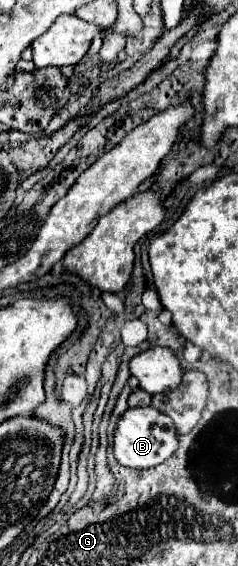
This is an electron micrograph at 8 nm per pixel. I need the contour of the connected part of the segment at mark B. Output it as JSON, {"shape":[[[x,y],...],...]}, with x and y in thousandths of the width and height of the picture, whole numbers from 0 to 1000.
{"shape":[[[559,719],[508,733],[475,779],[475,800],[500,822],[550,829],[634,829],[702,814],[744,793],[752,793],[752,776],[727,740],[660,726],[660,719]]]}

